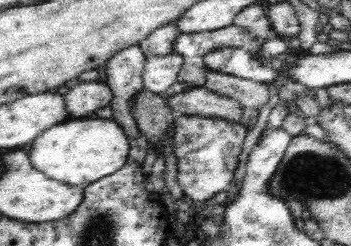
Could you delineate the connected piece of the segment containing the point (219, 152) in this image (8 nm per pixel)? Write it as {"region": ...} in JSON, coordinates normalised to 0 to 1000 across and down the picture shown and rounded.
{"region":[[[519,467],[496,492],[493,614],[504,642],[504,744],[527,801],[536,797],[553,829],[581,829],[621,780],[647,776],[655,760],[678,683],[701,516],[615,476]]]}

